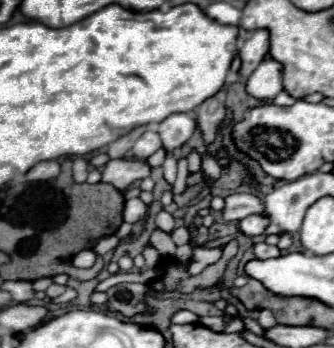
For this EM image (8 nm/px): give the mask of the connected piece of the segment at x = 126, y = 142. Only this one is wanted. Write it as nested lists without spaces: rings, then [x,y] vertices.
[[[140,126],[140,128],[136,128],[136,130],[132,130],[130,134],[118,138],[116,142],[112,142],[112,144],[108,146],[108,158],[110,158],[110,160],[112,160],[112,158],[124,158],[126,154],[130,154],[132,144],[134,144],[134,142],[140,138],[140,134],[146,132],[146,130],[148,130],[148,126]]]

